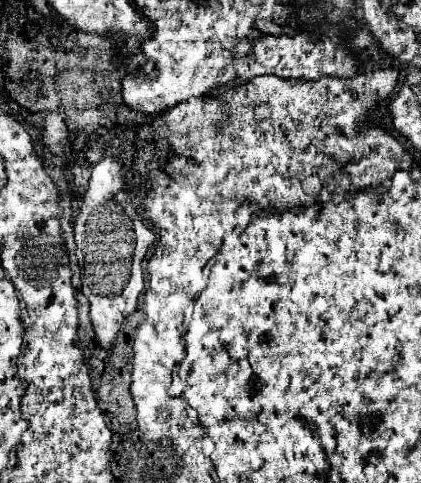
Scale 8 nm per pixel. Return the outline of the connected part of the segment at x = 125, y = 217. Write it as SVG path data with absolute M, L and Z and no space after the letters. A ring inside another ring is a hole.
M105 157L93 167L89 187L79 217L73 223L77 259L81 267L81 291L91 303L91 323L95 337L105 351L111 351L119 331L129 315L137 311L137 297L143 291L141 261L155 241L155 235L141 217L129 217L127 207L115 201L115 193L123 189L123 165L113 157Z

